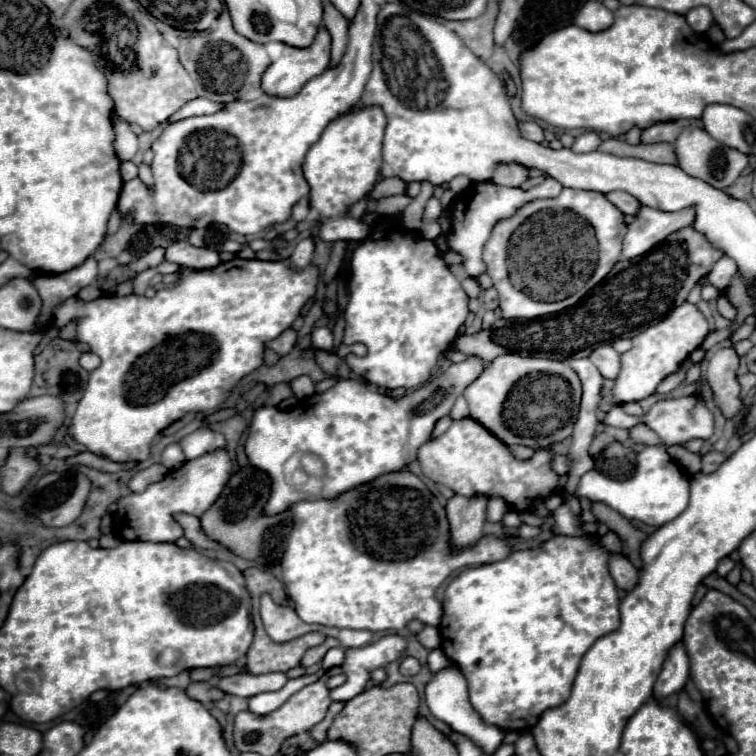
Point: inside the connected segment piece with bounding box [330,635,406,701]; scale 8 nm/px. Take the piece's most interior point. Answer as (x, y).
(359, 662)

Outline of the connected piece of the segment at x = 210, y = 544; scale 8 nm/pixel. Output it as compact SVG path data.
M176 515L176 521L182 525L184 529L184 537L188 537L196 549L216 549L218 543L212 541L208 535L206 535L206 541L204 541L204 531L200 527L200 519L194 517L194 515Z

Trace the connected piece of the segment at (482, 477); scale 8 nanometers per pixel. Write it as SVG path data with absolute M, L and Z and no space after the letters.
M470 417L454 421L446 433L426 441L418 449L420 469L434 483L446 485L458 495L500 495L508 501L508 505L512 505L512 509L518 511L526 511L532 507L534 499L554 493L558 475L550 469L550 459L552 453L548 449L536 451L528 461L514 459L498 437L490 435L478 421Z

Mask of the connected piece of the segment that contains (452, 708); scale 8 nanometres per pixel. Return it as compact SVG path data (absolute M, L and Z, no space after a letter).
M446 667L442 671L438 671L432 681L426 685L426 701L428 701L428 707L432 711L434 717L442 719L444 723L448 723L456 733L462 733L466 735L470 741L474 741L474 745L478 745L482 749L482 753L486 755L494 755L498 751L498 747L502 745L504 741L504 731L496 725L490 725L486 723L476 711L474 707L470 705L470 699L468 699L468 687L466 687L466 679L462 677L462 673L454 667Z

